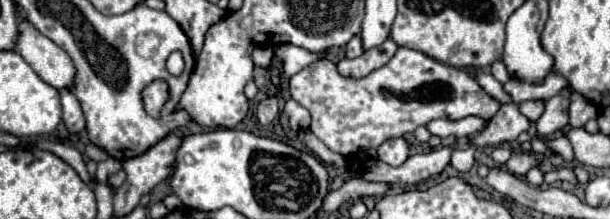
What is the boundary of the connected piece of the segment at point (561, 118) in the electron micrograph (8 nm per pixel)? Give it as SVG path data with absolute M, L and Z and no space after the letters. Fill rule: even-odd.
M571 86L563 88L557 96L553 96L551 100L545 102L545 112L543 116L537 120L537 130L539 136L547 138L553 136L557 130L561 130L563 126L569 124L569 98L575 90Z

